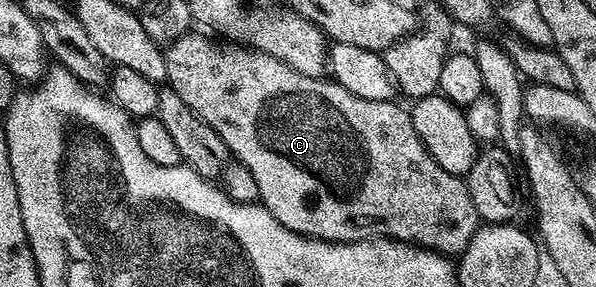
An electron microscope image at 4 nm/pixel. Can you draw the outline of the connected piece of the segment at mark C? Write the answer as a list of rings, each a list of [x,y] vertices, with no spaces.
[[[191,31],[184,37],[177,40],[166,53],[166,71],[168,72],[167,84],[226,143],[229,154],[239,164],[254,175],[254,183],[258,183],[259,204],[282,223],[290,231],[294,231],[303,237],[313,237],[319,241],[370,241],[373,239],[387,239],[390,241],[404,241],[408,245],[419,245],[422,249],[430,249],[433,253],[443,253],[445,255],[459,255],[464,252],[465,247],[470,243],[470,239],[476,230],[480,228],[482,222],[478,211],[474,211],[474,199],[470,199],[470,191],[464,177],[450,175],[450,171],[442,171],[438,163],[426,151],[422,139],[418,139],[418,131],[414,131],[412,114],[407,108],[396,105],[395,100],[375,101],[374,99],[362,99],[356,97],[346,87],[336,84],[331,79],[324,77],[311,77],[302,75],[294,67],[290,67],[285,61],[279,61],[271,53],[253,51],[246,53],[234,49],[219,49],[212,41],[207,41],[202,34]]]

